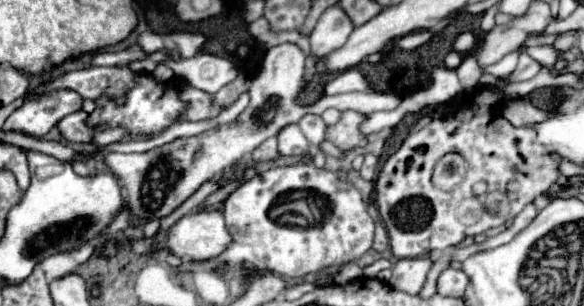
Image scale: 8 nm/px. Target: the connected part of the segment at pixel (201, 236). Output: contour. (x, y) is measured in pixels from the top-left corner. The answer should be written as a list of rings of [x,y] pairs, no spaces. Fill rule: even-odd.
[[[200,211],[184,215],[176,225],[172,225],[160,247],[166,247],[182,259],[204,261],[218,257],[230,245],[232,235],[226,229],[222,211]]]

